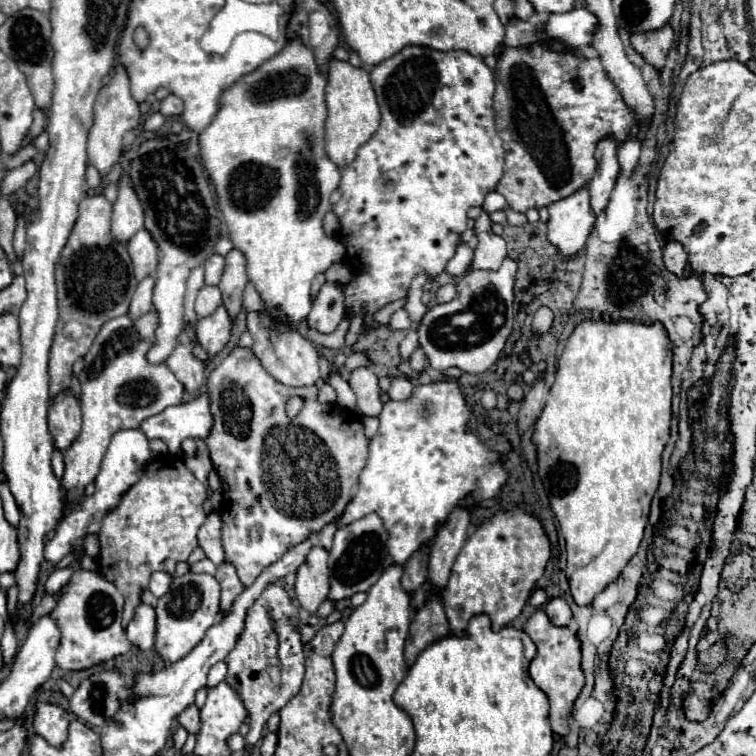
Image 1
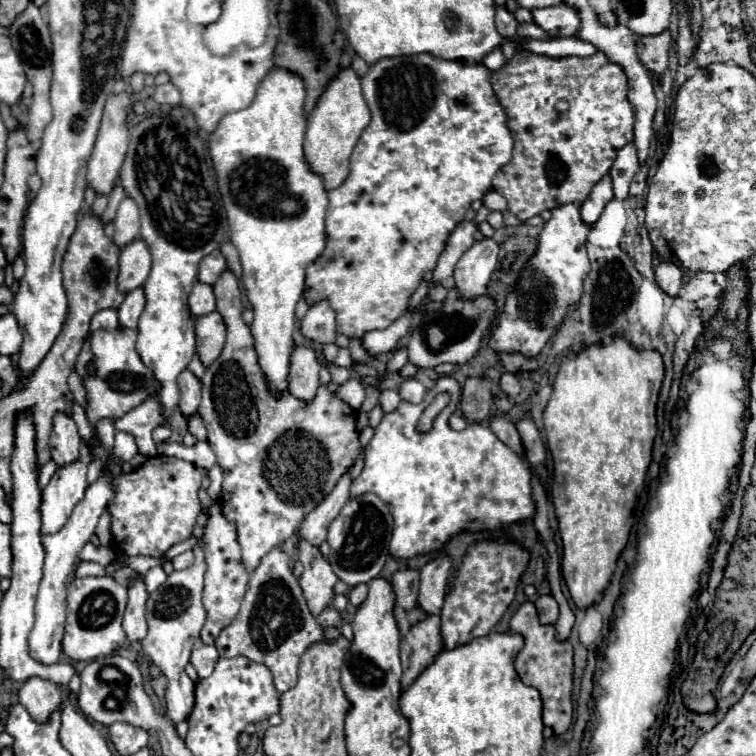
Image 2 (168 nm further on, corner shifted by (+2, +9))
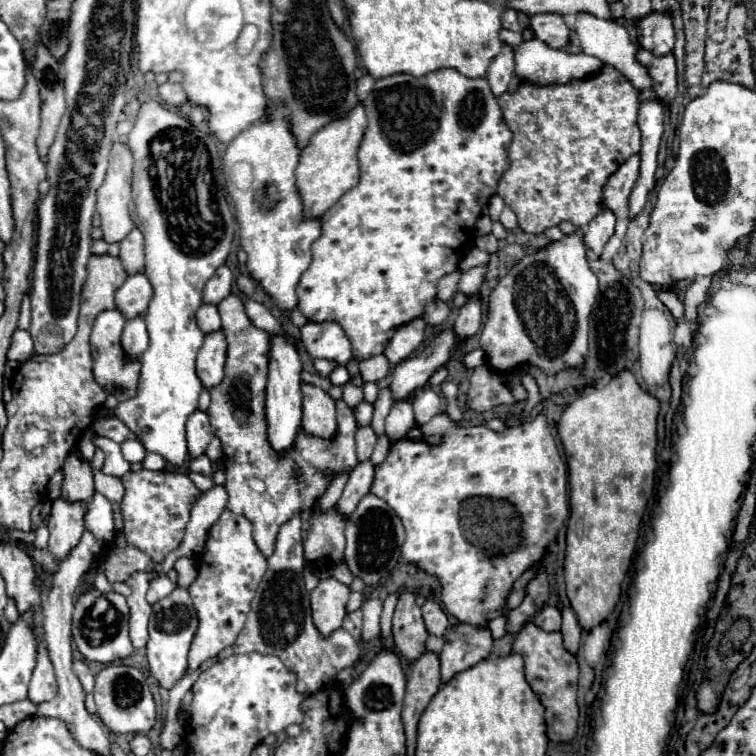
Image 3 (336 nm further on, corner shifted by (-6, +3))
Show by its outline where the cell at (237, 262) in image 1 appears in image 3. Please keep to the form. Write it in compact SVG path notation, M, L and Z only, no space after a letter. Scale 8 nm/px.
M230 294L228 298L224 298L218 304L218 314L222 320L222 332L226 336L228 350L226 350L226 364L224 364L224 380L216 388L210 390L212 402L208 408L208 418L210 418L212 432L214 432L214 436L218 436L222 440L222 450L224 450L224 458L222 458L224 472L226 472L224 488L228 492L226 510L246 516L252 522L256 546L268 558L274 552L274 544L276 544L276 536L278 536L280 526L284 522L288 522L294 514L300 514L302 510L312 508L316 504L316 500L326 492L330 480L336 474L340 474L344 470L352 470L358 464L356 448L354 448L354 432L356 432L358 424L354 420L352 408L348 408L344 400L338 400L336 402L336 410L338 410L336 440L316 440L306 434L300 434L296 446L290 452L286 452L286 454L274 452L268 444L266 418L264 418L264 388L266 388L266 380L268 380L270 334L256 328L250 322L250 318L246 316L246 310L244 310L244 302L236 294Z

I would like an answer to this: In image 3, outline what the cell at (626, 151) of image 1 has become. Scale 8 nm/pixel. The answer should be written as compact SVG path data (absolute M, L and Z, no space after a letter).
M630 156L606 182L602 188L602 208L612 210L616 214L616 236L624 238L628 228L628 196L634 188L634 182L638 178L638 166L640 156Z

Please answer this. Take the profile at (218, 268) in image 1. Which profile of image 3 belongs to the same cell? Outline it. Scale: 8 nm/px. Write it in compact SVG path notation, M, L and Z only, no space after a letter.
M220 266L204 286L204 302L218 304L226 296L230 296L230 292L232 292L232 272L228 270L228 266Z

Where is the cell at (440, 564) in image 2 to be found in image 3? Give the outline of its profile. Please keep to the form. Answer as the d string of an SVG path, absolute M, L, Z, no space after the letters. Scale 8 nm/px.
M432 598L426 600L426 604L422 606L422 618L424 618L428 634L444 636L444 632L448 628L448 618L446 618L446 612L442 610L442 606L436 600L432 600Z

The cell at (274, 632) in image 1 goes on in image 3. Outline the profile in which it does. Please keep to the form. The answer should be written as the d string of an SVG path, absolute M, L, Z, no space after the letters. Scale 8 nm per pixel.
M300 516L290 518L280 526L276 538L276 550L268 558L268 570L256 590L252 600L252 608L248 612L248 620L244 630L234 642L236 654L260 652L274 654L288 664L298 674L298 692L316 694L328 684L332 684L334 676L352 666L362 648L360 642L354 640L346 630L336 630L330 638L322 638L316 630L310 614L310 594L304 588L304 554L302 554L302 520Z

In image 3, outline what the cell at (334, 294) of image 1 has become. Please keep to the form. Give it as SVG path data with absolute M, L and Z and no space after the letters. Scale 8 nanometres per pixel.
M308 322L300 328L300 340L312 358L326 358L346 366L354 354L348 336L336 322Z

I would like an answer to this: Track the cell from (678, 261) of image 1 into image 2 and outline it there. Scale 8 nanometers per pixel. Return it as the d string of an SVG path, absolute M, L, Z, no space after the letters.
M660 262L656 266L656 282L666 294L676 296L682 286L682 272L674 262Z

